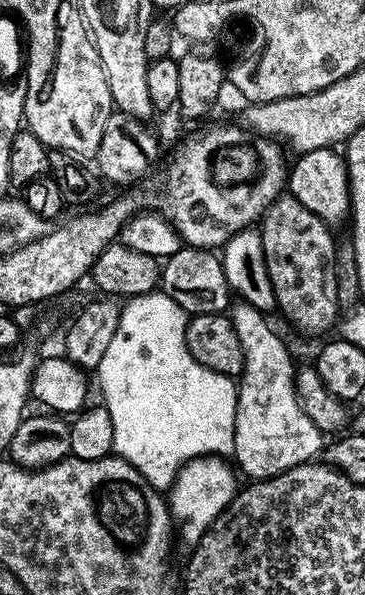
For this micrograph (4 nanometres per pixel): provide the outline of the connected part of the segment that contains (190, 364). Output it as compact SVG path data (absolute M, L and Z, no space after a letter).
M161 291L131 297L122 305L120 323L104 359L96 370L102 388L104 404L112 415L113 452L123 457L153 489L169 490L178 473L190 461L211 455L234 452L234 420L238 406L238 386L235 378L225 377L192 359L186 346L188 315L175 301Z

